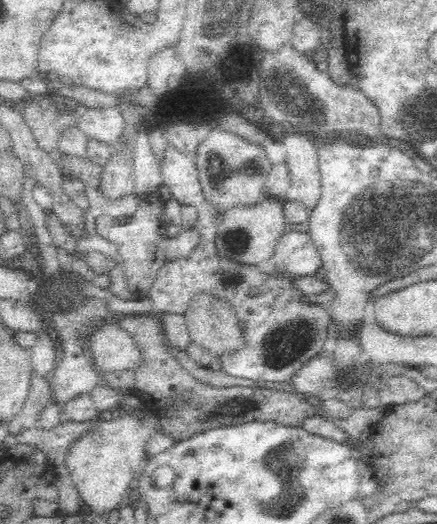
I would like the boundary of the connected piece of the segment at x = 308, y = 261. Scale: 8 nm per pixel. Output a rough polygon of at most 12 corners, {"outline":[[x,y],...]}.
{"outline":[[308,233],[279,239],[270,264],[292,277],[316,274],[321,257]]}

